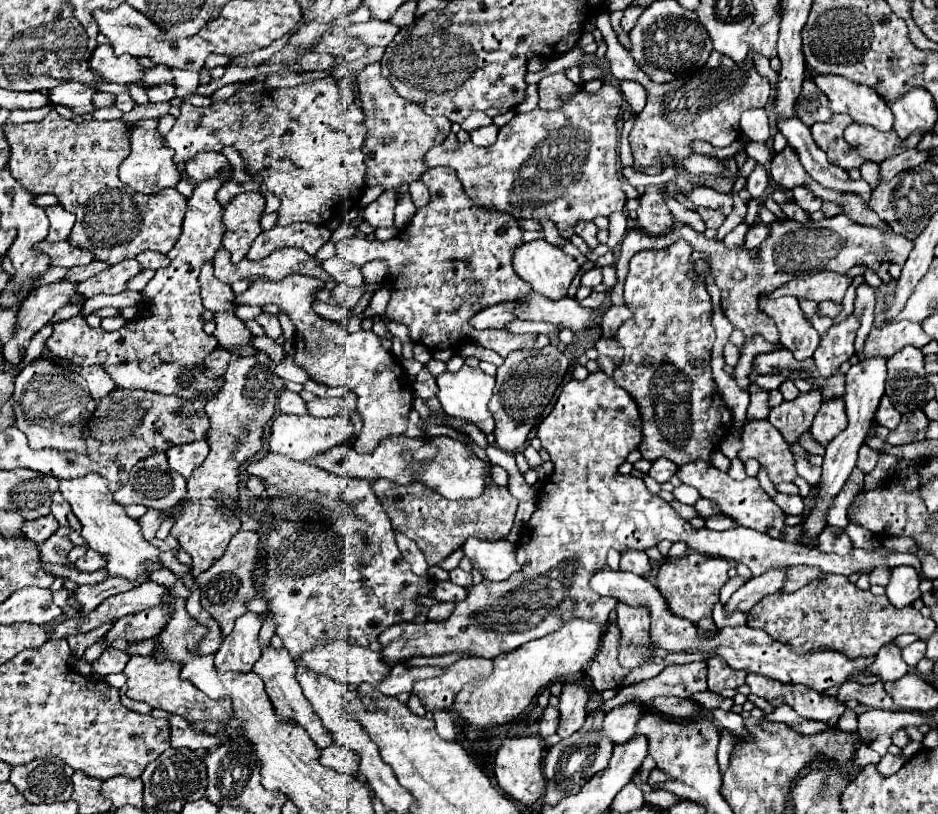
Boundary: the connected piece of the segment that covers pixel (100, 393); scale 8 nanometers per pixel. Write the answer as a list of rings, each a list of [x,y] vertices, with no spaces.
[[[92,366],[92,368],[80,370],[80,374],[86,378],[90,396],[92,396],[96,402],[102,400],[102,398],[106,398],[106,396],[116,388],[116,384],[114,384],[112,378],[108,376],[108,372],[104,372],[104,368]]]

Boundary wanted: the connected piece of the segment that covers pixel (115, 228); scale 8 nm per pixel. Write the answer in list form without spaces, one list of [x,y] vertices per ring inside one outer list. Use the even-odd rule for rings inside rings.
[[[52,110],[42,122],[26,122],[20,126],[4,128],[4,132],[10,144],[8,168],[12,176],[16,176],[16,180],[32,194],[54,194],[60,206],[76,216],[76,224],[70,234],[72,244],[88,248],[96,254],[96,260],[118,264],[126,258],[136,258],[146,250],[166,254],[176,244],[180,236],[180,224],[188,208],[186,198],[176,188],[164,188],[156,194],[142,194],[118,178],[118,166],[128,158],[132,136],[130,126],[124,120],[102,122],[92,118],[88,122],[74,122]]]

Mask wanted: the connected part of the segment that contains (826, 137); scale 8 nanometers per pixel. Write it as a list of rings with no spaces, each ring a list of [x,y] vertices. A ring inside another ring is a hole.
[[[834,114],[830,122],[824,124],[814,124],[812,126],[812,136],[818,142],[818,146],[826,152],[828,162],[836,164],[844,170],[850,168],[860,168],[866,160],[856,152],[856,148],[852,148],[844,138],[842,132],[846,126],[850,126],[854,120],[852,116],[846,114]]]

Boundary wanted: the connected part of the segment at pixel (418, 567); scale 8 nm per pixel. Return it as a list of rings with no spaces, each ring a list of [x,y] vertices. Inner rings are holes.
[[[396,534],[396,542],[398,542],[398,546],[400,546],[402,556],[410,562],[412,572],[418,574],[418,576],[426,574],[426,572],[428,572],[428,564],[426,564],[426,558],[424,558],[422,550],[416,546],[416,542],[410,540],[408,536],[402,536],[402,534]]]

